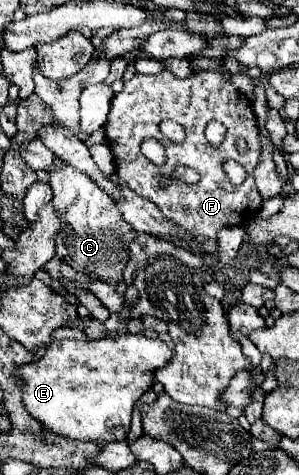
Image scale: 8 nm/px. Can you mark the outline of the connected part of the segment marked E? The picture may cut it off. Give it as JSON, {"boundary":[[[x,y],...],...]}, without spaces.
{"boundary":[[[134,334],[104,340],[54,338],[40,360],[16,372],[22,380],[22,404],[32,418],[58,436],[98,444],[124,440],[136,400],[152,386],[154,370],[168,364],[172,354],[164,342]]]}

